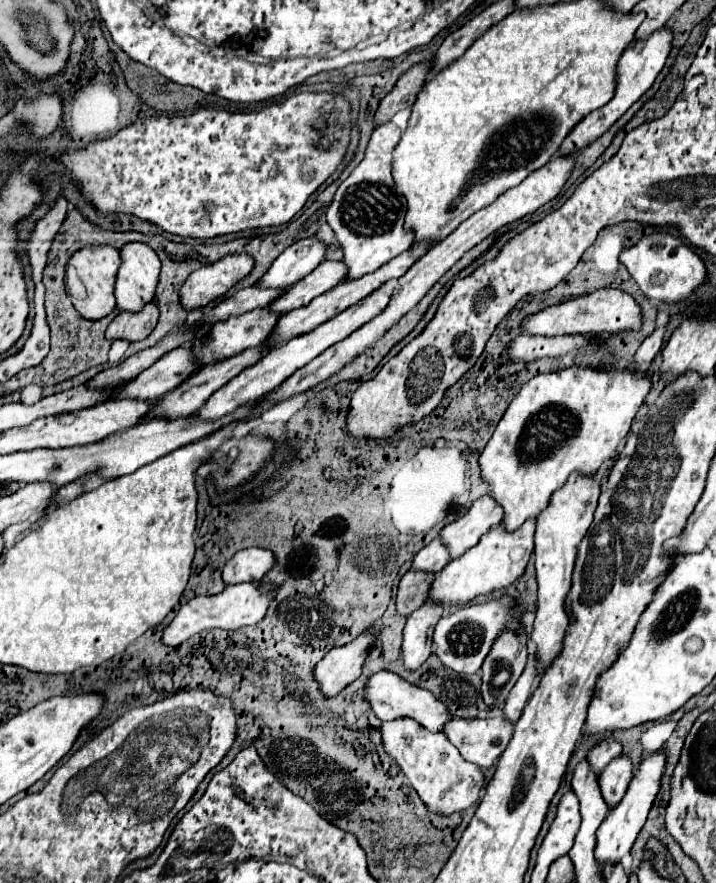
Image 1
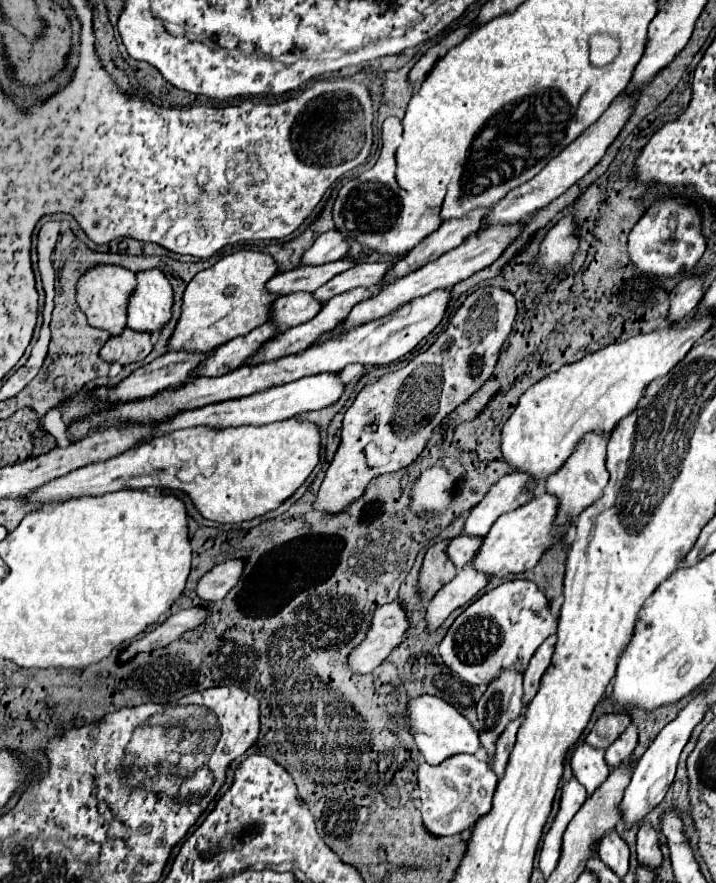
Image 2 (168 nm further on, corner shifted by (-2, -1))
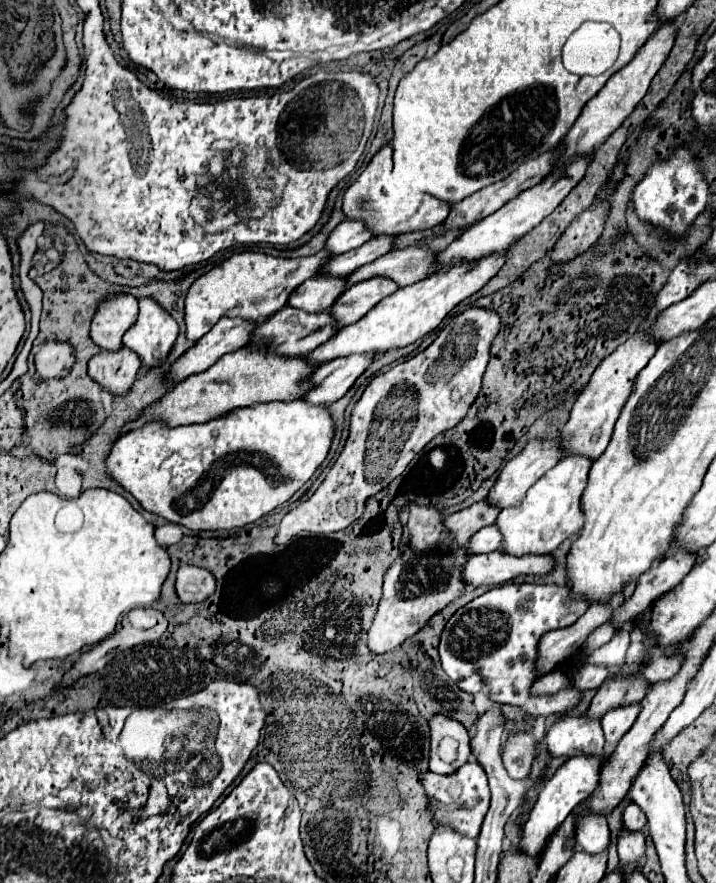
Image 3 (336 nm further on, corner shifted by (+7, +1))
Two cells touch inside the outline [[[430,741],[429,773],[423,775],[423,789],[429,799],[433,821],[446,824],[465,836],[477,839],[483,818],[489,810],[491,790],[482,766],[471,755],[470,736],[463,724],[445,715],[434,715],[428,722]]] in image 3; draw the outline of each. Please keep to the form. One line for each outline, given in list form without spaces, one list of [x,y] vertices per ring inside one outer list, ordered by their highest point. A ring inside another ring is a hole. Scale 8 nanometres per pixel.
[[[434,715],[428,722],[430,741],[429,771],[433,774],[450,775],[472,758],[470,736],[463,724],[445,715]]]
[[[470,759],[450,775],[433,774],[429,771],[423,775],[422,783],[429,799],[429,811],[433,813],[433,821],[446,824],[469,838],[477,839],[491,802],[488,777],[478,761]]]

